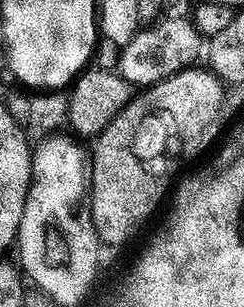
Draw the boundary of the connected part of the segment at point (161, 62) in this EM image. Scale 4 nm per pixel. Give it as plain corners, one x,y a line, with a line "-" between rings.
166,16
143,27
128,44
121,47
118,71
135,87
152,87
166,77
191,67
199,54
201,57
203,48
204,38
189,17

